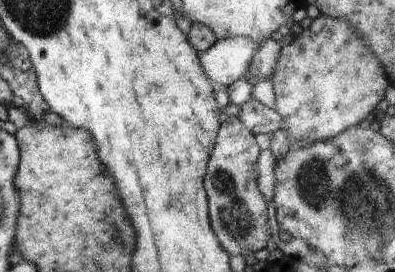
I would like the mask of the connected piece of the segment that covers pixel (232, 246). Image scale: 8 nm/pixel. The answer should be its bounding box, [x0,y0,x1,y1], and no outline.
[205,117,269,256]

